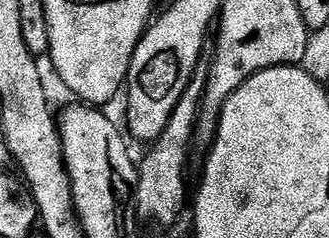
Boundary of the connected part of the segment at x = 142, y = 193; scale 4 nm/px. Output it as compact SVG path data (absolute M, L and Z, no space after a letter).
M201 60L197 63L196 70L193 71L193 78L190 79L189 83L187 84L185 91L181 96L179 96L179 102L175 104L175 110L171 112L171 118L167 120L167 128L163 128L163 132L160 134L155 141L148 147L149 150L145 154L145 159L140 159L139 165L137 166L137 181L135 183L135 206L136 209L139 211L140 217L142 219L150 218L153 222L173 222L176 220L177 217L181 214L181 209L186 209L187 206L187 198L185 202L185 169L189 166L189 150L192 151L194 149L193 144L193 129L197 127L197 117L201 115L201 101L203 100L203 96L205 95L205 85L207 84L207 76L209 75L209 62L205 60Z

